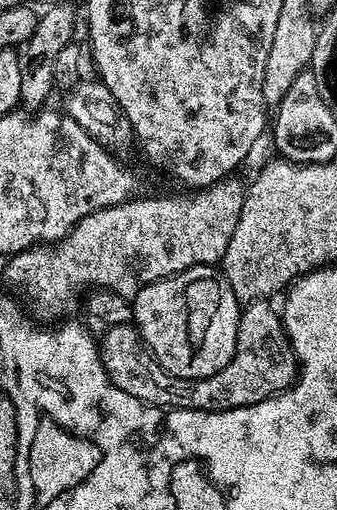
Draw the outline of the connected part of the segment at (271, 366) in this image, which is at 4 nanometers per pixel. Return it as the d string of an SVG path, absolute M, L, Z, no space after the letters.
M255 301L245 304L244 310L238 317L238 336L236 337L236 353L232 361L220 373L216 373L207 379L181 379L172 377L154 359L154 354L146 348L146 342L137 327L133 325L105 328L106 336L100 339L100 354L102 364L111 381L124 393L136 397L142 403L149 403L151 407L159 409L177 409L180 411L231 411L237 407L256 405L260 401L279 395L287 387L293 384L296 378L296 360L294 350L290 347L290 341L286 338L286 328L277 310L270 308L266 301Z

